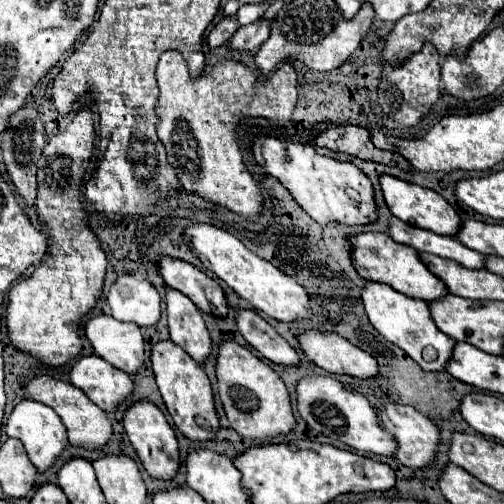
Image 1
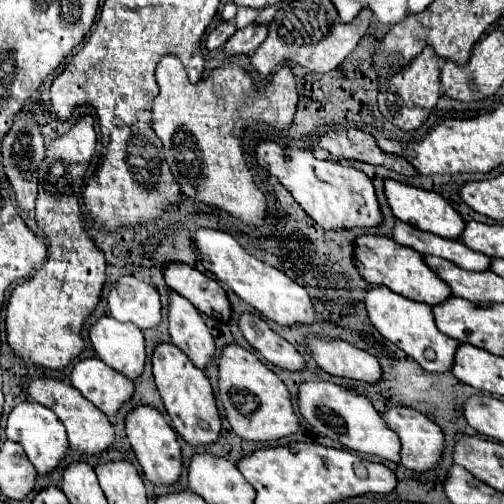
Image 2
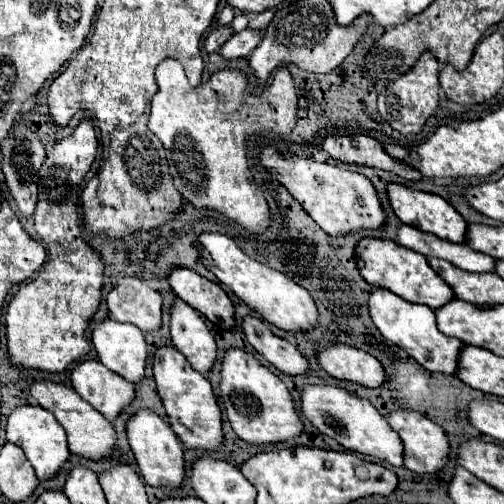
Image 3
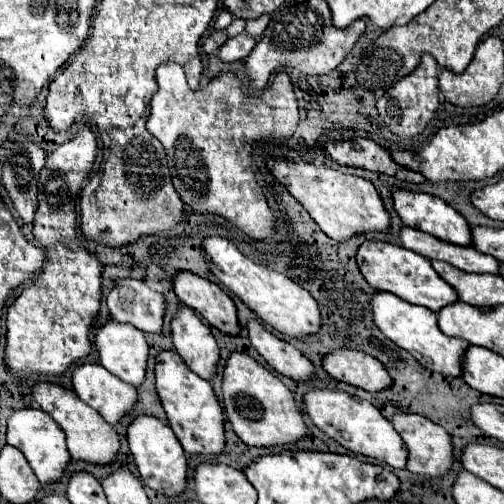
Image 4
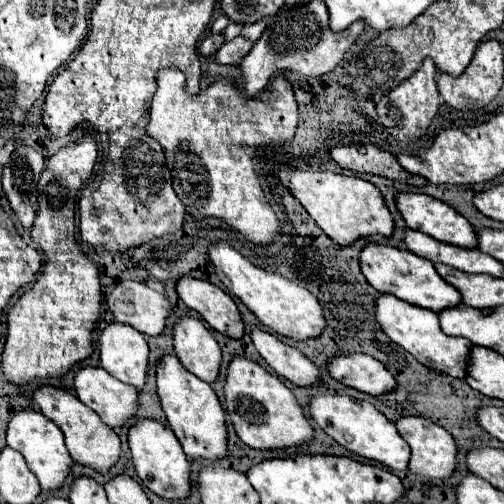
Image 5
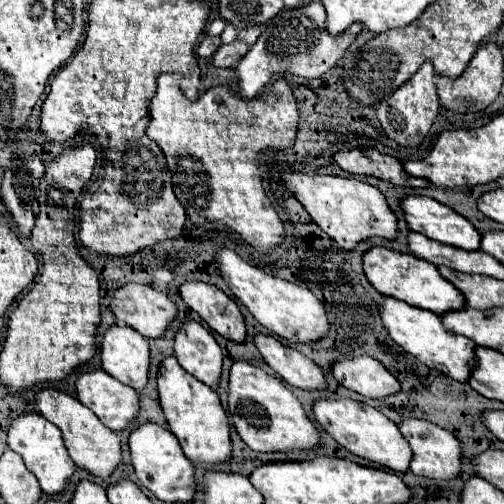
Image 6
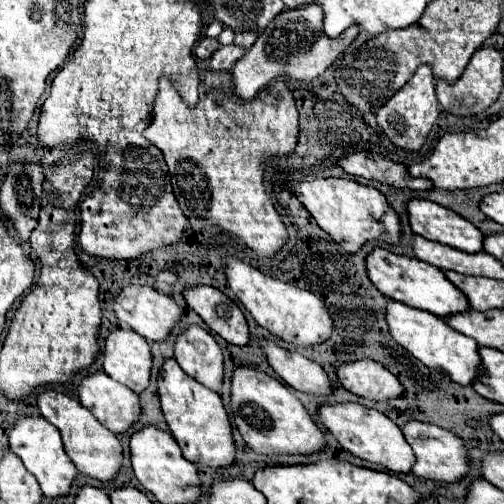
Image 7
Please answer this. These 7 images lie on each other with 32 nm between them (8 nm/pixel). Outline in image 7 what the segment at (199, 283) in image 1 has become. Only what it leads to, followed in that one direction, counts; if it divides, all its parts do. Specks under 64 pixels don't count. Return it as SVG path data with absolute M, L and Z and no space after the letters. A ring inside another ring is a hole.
M204 284L186 286L184 300L208 324L212 332L230 344L248 344L248 326L244 314L224 292Z

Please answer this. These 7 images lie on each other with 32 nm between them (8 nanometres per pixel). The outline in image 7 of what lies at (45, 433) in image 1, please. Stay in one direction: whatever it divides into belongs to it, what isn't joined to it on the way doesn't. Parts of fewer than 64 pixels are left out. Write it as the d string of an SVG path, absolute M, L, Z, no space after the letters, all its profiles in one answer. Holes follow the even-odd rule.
M24 416L12 426L8 440L10 440L10 450L16 452L22 458L26 470L36 476L44 496L54 498L54 496L68 494L78 470L72 464L72 460L68 458L68 454L64 452L62 438L60 438L60 432L56 426L48 424L48 420L44 420L42 416Z

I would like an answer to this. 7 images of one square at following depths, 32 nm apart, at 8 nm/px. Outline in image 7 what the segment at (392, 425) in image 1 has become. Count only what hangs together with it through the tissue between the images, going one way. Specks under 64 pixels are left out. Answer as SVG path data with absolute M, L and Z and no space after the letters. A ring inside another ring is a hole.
M410 420L402 426L402 434L414 450L416 462L412 466L412 472L416 476L428 478L428 480L438 480L438 482L456 482L468 472L468 456L466 456L464 442L458 436L454 436L452 432L448 432L436 424Z

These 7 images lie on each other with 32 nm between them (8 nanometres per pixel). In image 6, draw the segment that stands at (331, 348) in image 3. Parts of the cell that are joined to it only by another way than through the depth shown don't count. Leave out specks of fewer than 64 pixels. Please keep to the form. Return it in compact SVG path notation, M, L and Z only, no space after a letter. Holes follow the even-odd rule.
M370 356L336 360L332 364L332 374L340 384L368 398L384 398L400 390L396 378L378 360L372 360Z

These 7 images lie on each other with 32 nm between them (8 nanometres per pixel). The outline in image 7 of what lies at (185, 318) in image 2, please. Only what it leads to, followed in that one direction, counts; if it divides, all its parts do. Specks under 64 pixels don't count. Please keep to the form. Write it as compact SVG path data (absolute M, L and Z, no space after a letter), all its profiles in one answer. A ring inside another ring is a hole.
M198 324L188 326L174 344L174 358L180 368L214 392L222 386L222 348L212 334Z

